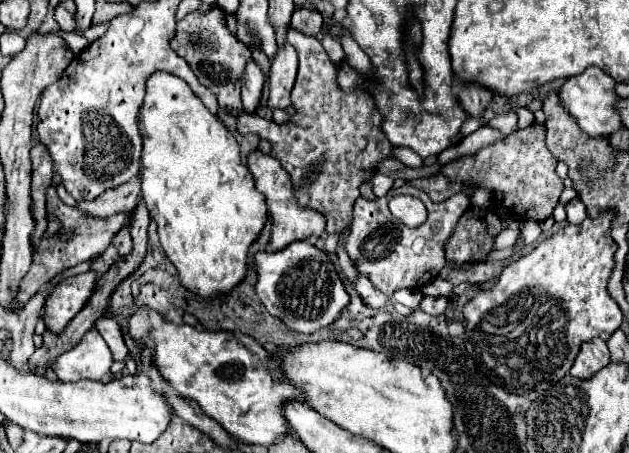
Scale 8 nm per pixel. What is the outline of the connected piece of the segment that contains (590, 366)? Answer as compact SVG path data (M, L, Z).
M588 340L586 344L582 344L574 366L570 368L570 374L578 380L590 380L600 368L608 366L610 362L610 354L608 354L608 346L604 340Z

